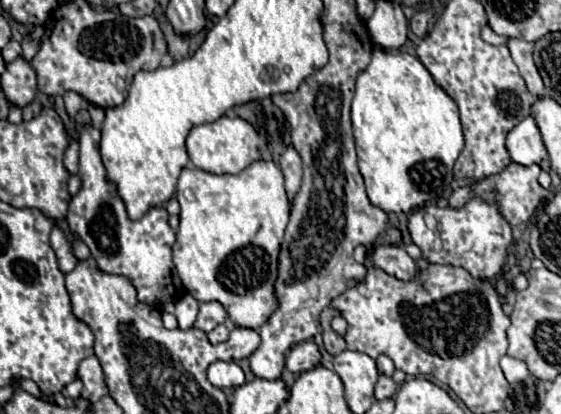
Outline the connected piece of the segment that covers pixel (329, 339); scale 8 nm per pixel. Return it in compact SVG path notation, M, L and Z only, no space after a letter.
M326 330L326 334L324 334L324 346L326 346L326 350L332 354L332 356L336 356L336 354L340 354L342 350L346 350L346 342L344 342L344 338L342 336L338 336L334 330Z

